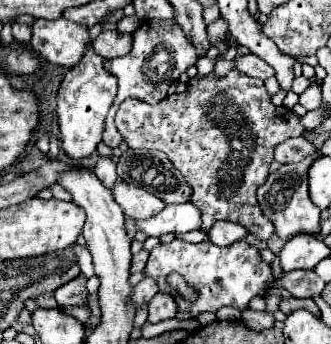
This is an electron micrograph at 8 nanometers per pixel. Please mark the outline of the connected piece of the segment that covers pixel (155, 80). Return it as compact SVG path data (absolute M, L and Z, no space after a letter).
M163 20L143 22L131 34L131 40L133 40L133 44L131 44L133 48L131 48L129 54L107 60L107 70L111 70L111 74L115 74L117 80L119 80L119 92L115 96L115 102L113 102L111 110L109 110L109 114L107 114L105 132L103 132L103 142L109 148L119 146L119 142L123 140L121 134L117 132L117 128L115 128L113 116L117 112L119 104L125 98L139 98L139 100L143 100L147 104L161 102L161 98L167 96L167 90L173 84L173 80L177 80L189 66L193 66L197 62L197 52L191 46L177 22L163 22Z

